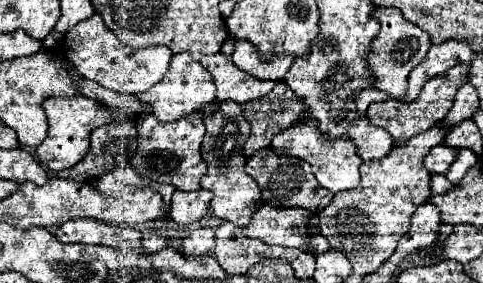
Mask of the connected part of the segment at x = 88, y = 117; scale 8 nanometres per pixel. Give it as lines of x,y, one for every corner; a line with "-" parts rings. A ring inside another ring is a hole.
85,96
47,98
43,102
43,106
45,106
45,114
49,118
49,132
47,132
47,138
43,140
43,144
37,146
37,160
53,172
75,166
89,150
91,132
103,124
111,124
117,120
117,112
113,112
111,108
107,110
107,106
103,106
91,98
85,98

